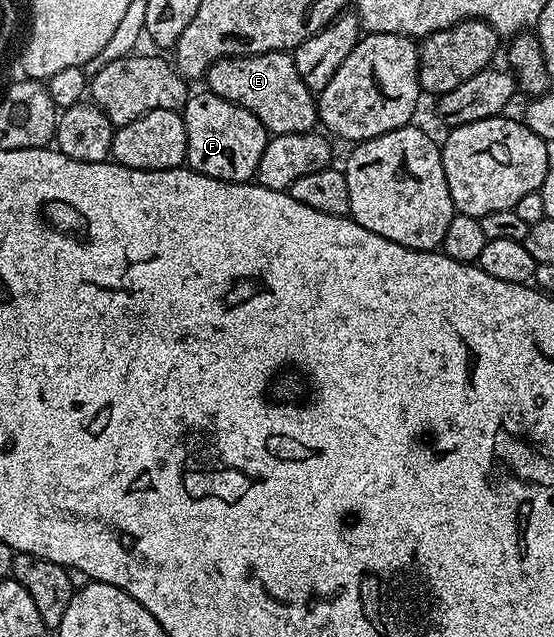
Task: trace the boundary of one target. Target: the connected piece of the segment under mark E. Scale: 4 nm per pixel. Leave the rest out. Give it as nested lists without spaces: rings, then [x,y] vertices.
[[[270,51],[264,55],[234,55],[219,59],[205,76],[206,90],[233,105],[249,109],[271,135],[305,133],[316,126],[319,108],[316,96],[301,81],[294,54]]]

